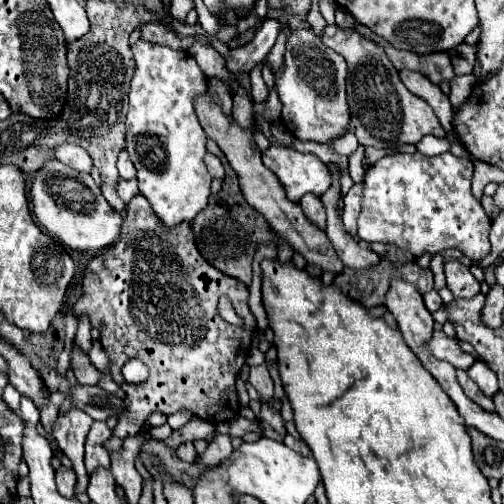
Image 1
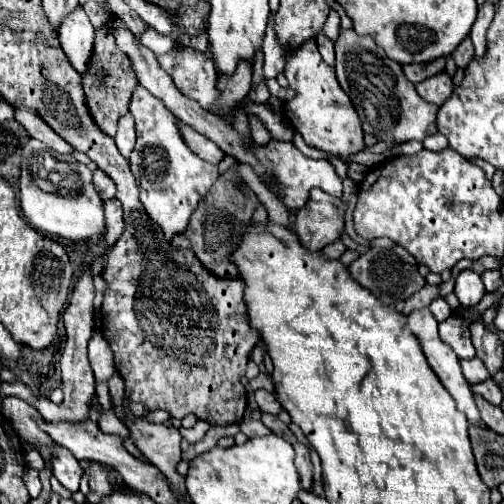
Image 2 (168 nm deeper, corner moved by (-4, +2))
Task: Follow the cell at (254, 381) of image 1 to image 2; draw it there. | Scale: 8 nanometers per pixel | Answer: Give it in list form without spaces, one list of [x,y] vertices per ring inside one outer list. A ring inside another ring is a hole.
[[[259,388],[259,390],[255,392],[255,400],[257,400],[257,404],[259,404],[261,412],[269,412],[269,414],[277,414],[277,412],[281,410],[281,404],[277,402],[275,394],[271,394],[271,392],[263,390],[263,388]]]

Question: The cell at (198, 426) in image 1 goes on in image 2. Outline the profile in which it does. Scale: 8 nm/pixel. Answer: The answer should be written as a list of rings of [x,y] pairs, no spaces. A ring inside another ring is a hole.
[[[137,420],[137,422],[129,424],[127,428],[131,430],[133,444],[145,454],[145,458],[153,466],[157,466],[163,472],[163,476],[169,480],[171,490],[175,494],[185,494],[187,492],[187,488],[185,488],[185,476],[181,476],[177,472],[177,464],[181,462],[181,446],[179,446],[181,444],[181,434],[179,434],[179,430],[173,428],[173,426],[169,428],[165,424],[153,424],[153,422],[147,422],[147,420]]]

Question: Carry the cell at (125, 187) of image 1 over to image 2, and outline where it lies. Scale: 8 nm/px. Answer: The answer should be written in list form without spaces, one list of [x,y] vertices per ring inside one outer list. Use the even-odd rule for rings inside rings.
[[[95,170],[95,176],[93,176],[93,184],[97,186],[97,192],[101,194],[103,200],[107,198],[113,198],[117,188],[115,188],[115,182],[103,172],[103,170]]]

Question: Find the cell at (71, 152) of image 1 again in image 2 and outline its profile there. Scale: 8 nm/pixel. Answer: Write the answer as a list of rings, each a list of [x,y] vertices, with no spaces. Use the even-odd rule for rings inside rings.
[[[25,106],[15,108],[15,120],[21,122],[21,124],[29,130],[31,138],[41,140],[43,144],[47,144],[49,148],[53,148],[53,150],[57,150],[57,152],[61,152],[61,154],[73,156],[75,148],[69,146],[59,134],[55,134],[55,132],[53,132],[53,130],[33,112],[33,110],[29,110],[29,108],[25,108]]]

